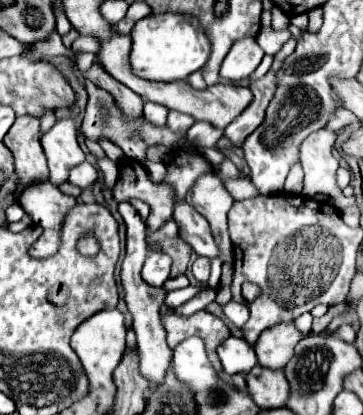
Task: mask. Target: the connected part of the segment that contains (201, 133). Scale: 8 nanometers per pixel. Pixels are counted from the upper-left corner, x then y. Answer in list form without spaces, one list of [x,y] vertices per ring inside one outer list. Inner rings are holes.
[[[195,121],[189,131],[187,131],[187,139],[197,145],[197,147],[209,147],[209,149],[217,149],[215,147],[215,141],[221,139],[221,129],[215,129],[211,127],[209,123],[205,121]]]

